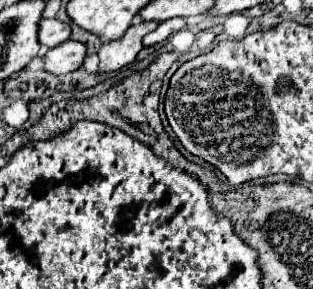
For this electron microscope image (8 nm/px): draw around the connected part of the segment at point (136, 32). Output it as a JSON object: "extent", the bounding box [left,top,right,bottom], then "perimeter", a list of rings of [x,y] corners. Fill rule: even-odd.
{"extent":[97,22,157,74],"perimeter":[[[141,22],[137,26],[131,26],[129,32],[123,34],[123,38],[113,40],[113,42],[105,42],[97,50],[97,56],[99,56],[97,74],[111,74],[121,68],[127,68],[135,60],[139,50],[143,48],[141,40],[149,32],[153,32],[153,28],[157,28],[157,22]]]}

